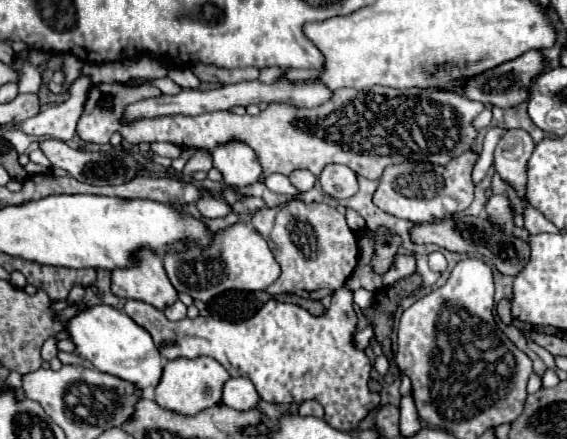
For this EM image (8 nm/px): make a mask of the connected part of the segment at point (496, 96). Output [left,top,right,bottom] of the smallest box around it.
[465,50,545,108]

